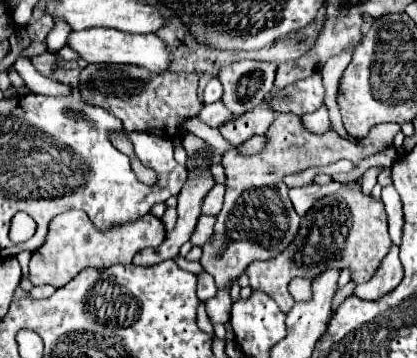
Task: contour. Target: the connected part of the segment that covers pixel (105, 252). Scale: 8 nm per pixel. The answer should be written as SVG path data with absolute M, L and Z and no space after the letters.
M69 210L55 216L49 222L49 234L45 244L31 254L29 260L29 280L33 286L51 284L63 288L85 268L109 268L113 264L131 264L131 258L149 246L159 246L165 240L165 226L153 214L145 214L135 222L119 224L101 232L93 226L89 216L79 210Z

